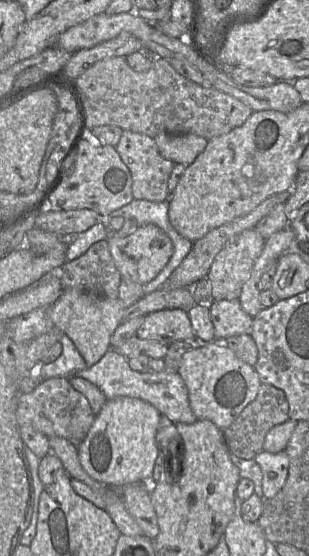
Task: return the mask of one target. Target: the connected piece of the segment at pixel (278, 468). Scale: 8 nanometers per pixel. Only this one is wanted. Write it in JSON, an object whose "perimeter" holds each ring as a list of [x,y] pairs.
{"perimeter":[[[285,450],[278,453],[259,452],[254,460],[262,471],[262,491],[264,498],[274,497],[284,486],[289,468],[289,458]]]}

